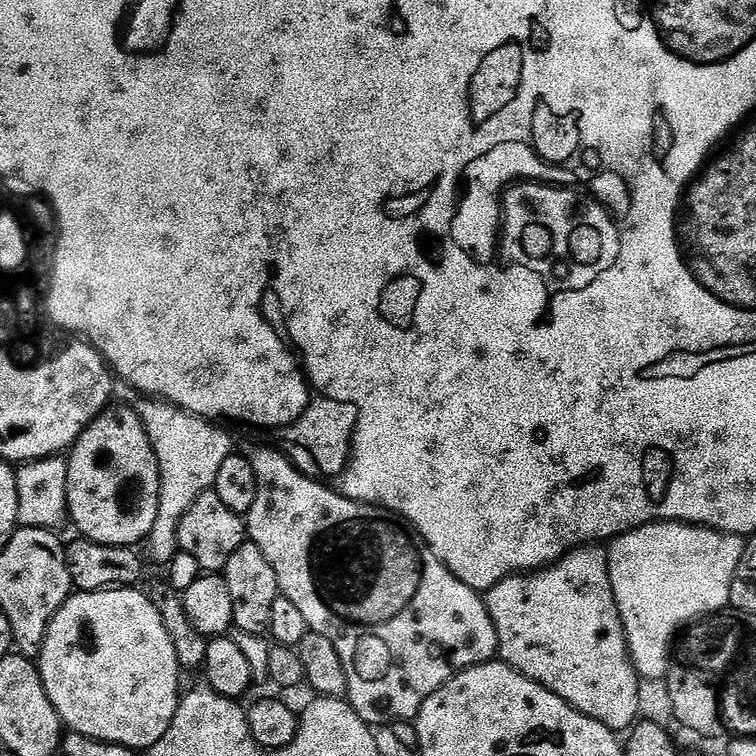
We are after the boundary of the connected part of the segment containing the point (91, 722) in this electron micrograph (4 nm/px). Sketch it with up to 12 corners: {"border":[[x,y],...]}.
{"border":[[135,587],[77,591],[38,667],[91,740],[147,750],[182,669]]}

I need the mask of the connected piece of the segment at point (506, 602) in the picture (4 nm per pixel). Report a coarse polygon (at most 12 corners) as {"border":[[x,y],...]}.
{"border":[[608,554],[487,589],[499,659],[624,734],[642,677]]}

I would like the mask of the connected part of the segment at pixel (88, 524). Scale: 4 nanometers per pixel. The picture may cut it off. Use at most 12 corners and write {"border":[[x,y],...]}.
{"border":[[132,407],[72,445],[68,515],[83,539],[147,541],[160,471]]}

